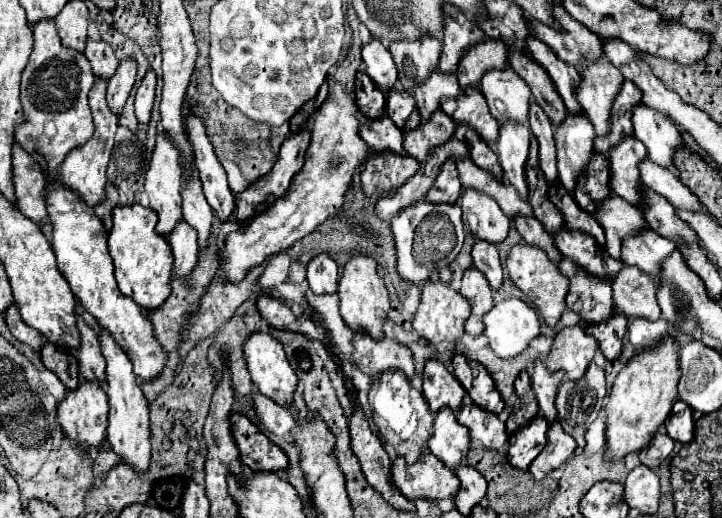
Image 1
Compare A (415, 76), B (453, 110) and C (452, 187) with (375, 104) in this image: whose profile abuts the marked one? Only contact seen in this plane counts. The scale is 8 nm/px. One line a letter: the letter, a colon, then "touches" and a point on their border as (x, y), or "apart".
A: apart
B: apart
C: apart

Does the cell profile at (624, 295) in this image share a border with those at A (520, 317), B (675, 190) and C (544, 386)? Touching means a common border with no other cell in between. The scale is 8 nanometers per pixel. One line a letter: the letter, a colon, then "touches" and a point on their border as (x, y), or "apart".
A: apart
B: apart
C: apart

